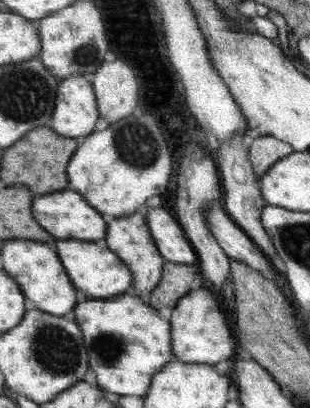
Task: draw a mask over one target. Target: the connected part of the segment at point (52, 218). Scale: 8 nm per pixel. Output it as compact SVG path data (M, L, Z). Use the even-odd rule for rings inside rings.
M72 188L49 195L35 195L33 215L39 221L41 228L45 228L55 239L103 243L105 235L107 235L107 220L101 216L100 212L97 212L96 208L89 205L87 198Z

